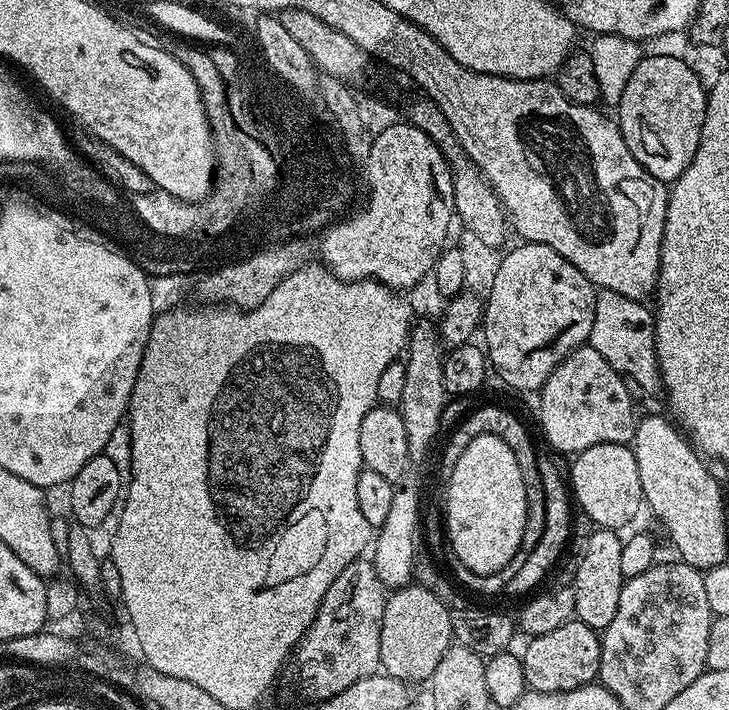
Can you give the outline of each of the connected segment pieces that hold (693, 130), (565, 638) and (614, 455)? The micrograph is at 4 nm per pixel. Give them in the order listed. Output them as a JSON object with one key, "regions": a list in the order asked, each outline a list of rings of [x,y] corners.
{"regions":[[[[645,55],[634,66],[626,90],[622,90],[618,105],[620,133],[626,146],[630,146],[630,154],[649,174],[665,182],[675,182],[698,150],[707,105],[706,84],[686,61]]],[[[575,618],[556,630],[531,637],[522,651],[529,689],[533,692],[569,692],[593,683],[600,674],[600,641],[597,629]]],[[[599,444],[590,446],[590,450],[575,453],[573,464],[570,464],[570,491],[574,504],[593,520],[596,528],[624,530],[624,527],[645,507],[642,478],[638,478],[636,453],[627,444]]]]}

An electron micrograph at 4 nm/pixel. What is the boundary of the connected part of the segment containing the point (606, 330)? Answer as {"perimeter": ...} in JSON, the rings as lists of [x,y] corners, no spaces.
{"perimeter":[[[599,289],[589,347],[594,348],[621,376],[635,382],[646,392],[658,392],[662,381],[656,356],[655,319],[651,309],[639,300],[626,298],[617,291]]]}

